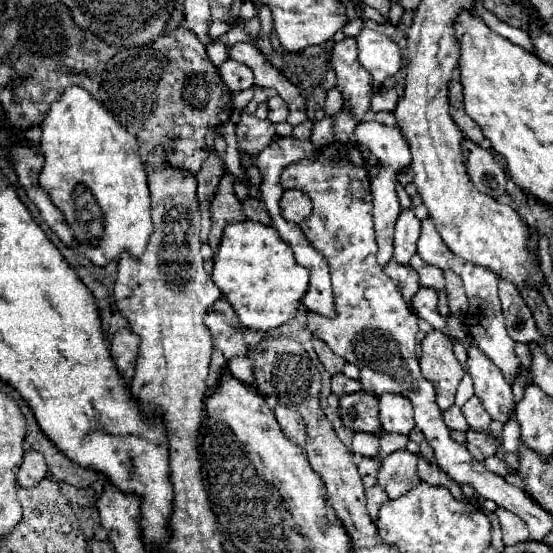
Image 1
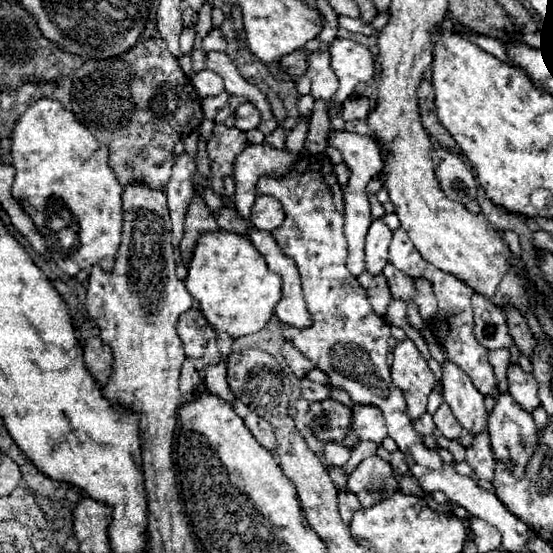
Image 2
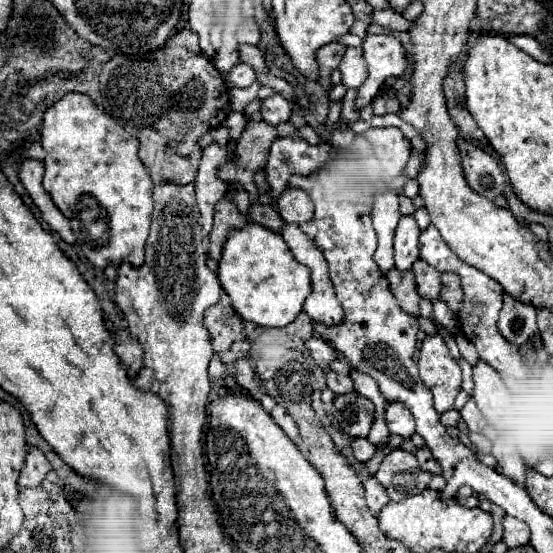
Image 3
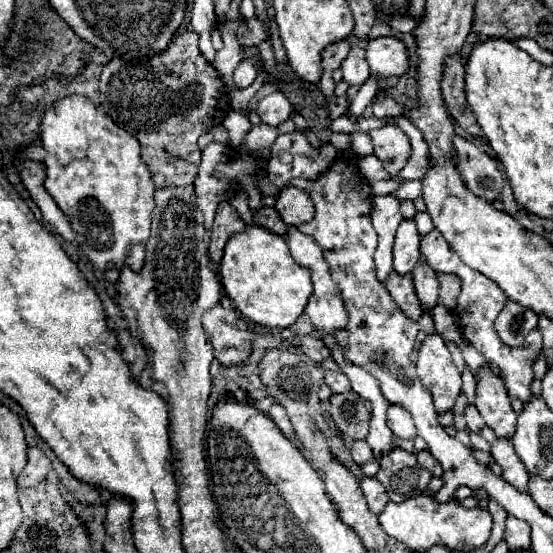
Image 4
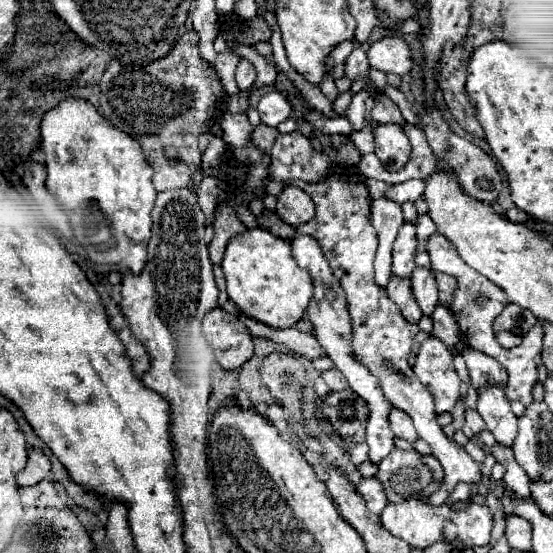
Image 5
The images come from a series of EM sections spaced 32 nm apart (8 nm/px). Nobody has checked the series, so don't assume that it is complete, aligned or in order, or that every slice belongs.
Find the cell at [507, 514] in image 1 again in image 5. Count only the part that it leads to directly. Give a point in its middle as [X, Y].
[518, 530]

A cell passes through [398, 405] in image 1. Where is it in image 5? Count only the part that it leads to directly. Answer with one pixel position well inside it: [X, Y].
[403, 427]

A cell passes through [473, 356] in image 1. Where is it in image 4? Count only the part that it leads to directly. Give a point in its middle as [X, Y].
[492, 401]

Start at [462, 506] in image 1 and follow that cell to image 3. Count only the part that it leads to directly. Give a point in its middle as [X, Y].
[424, 522]

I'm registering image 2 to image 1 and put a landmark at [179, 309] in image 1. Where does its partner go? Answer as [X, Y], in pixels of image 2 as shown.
[151, 317]

